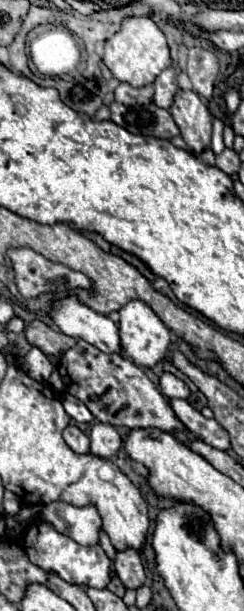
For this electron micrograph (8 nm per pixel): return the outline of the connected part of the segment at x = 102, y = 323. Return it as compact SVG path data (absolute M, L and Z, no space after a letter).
M66 296L58 300L50 316L66 336L82 338L106 354L122 356L118 326L108 316L82 306L76 296Z

